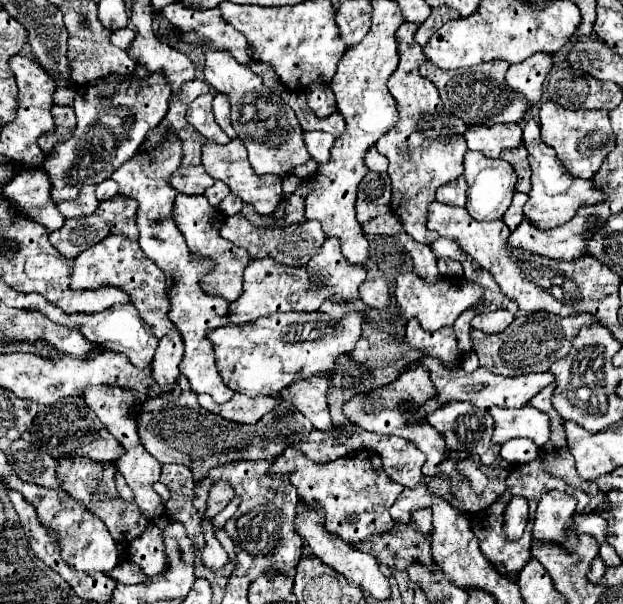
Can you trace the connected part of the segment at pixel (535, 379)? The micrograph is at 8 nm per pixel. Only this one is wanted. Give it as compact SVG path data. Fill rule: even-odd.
M424 356L422 360L418 360L416 364L408 366L408 368L426 368L430 372L430 380L436 388L436 396L432 396L430 400L426 400L420 410L416 410L416 420L426 418L428 414L432 414L434 410L442 408L444 404L458 400L458 402L472 402L476 408L488 410L490 406L500 406L500 408L520 408L528 404L528 398L532 398L532 394L538 394L544 386L548 386L554 378L552 374L544 372L544 374L522 374L522 376L496 376L484 368L478 368L476 372L468 374L462 368L456 370L444 370L444 366L440 366L440 362L436 362L434 358Z

